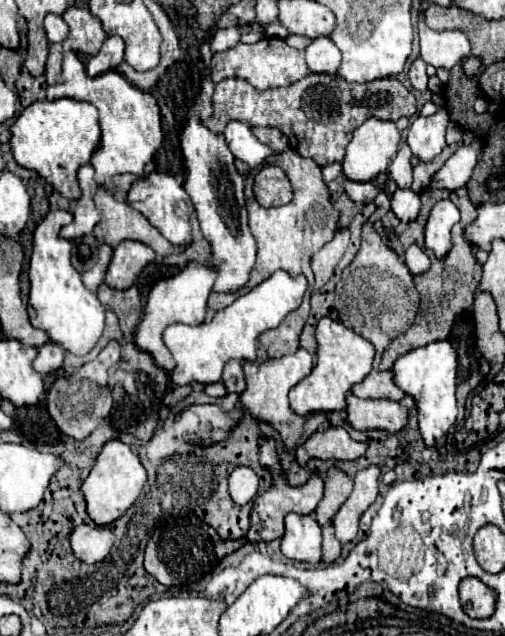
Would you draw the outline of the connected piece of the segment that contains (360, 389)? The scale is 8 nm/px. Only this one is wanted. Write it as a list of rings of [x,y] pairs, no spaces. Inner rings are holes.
[[[373,363],[373,371],[369,377],[365,377],[361,383],[357,383],[353,389],[353,395],[365,397],[365,399],[403,399],[399,395],[399,387],[393,383],[393,371],[379,371],[377,363]]]

